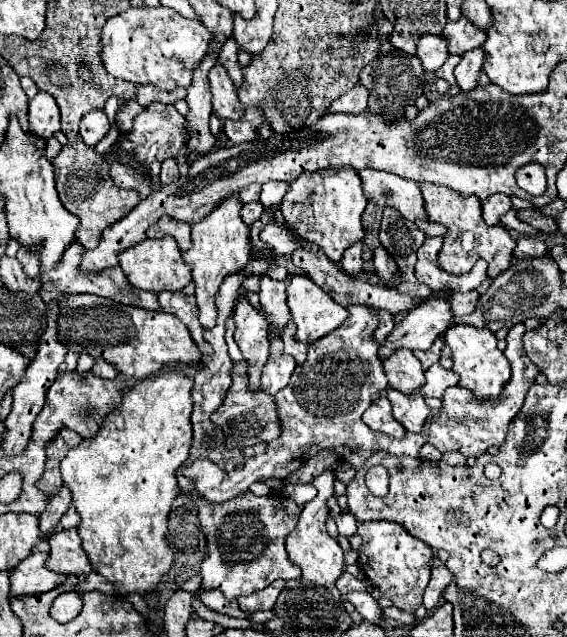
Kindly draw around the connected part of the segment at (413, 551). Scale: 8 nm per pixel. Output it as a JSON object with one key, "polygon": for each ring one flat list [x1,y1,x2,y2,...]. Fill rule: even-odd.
{"polygon":[[378,520,378,522,358,522,356,534,362,538,358,566,364,570,366,578,390,598,396,608,404,612,414,612,422,604,422,594,430,580,430,558,432,548,422,540,410,536,400,524]]}

